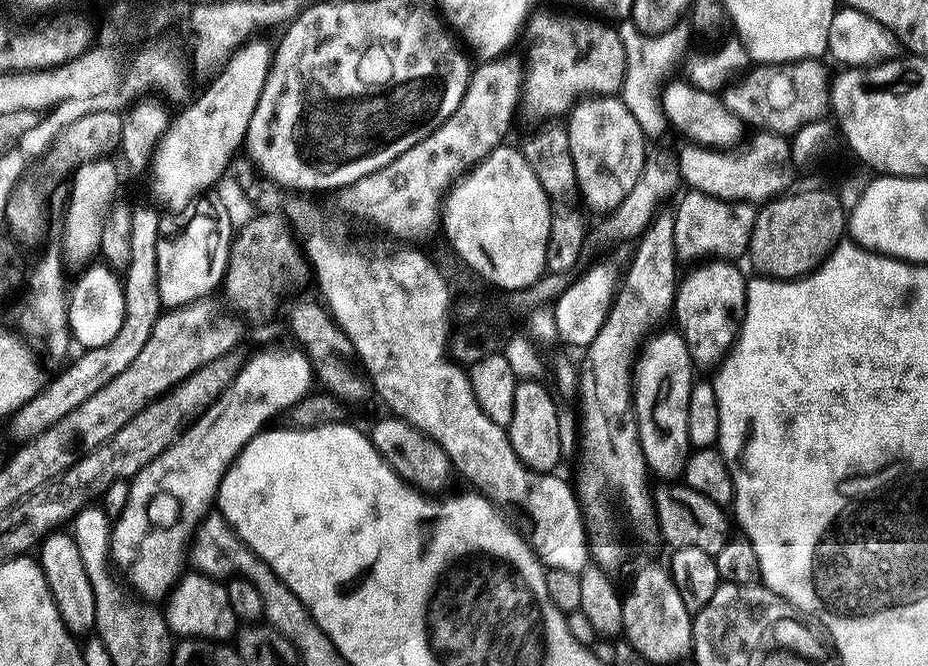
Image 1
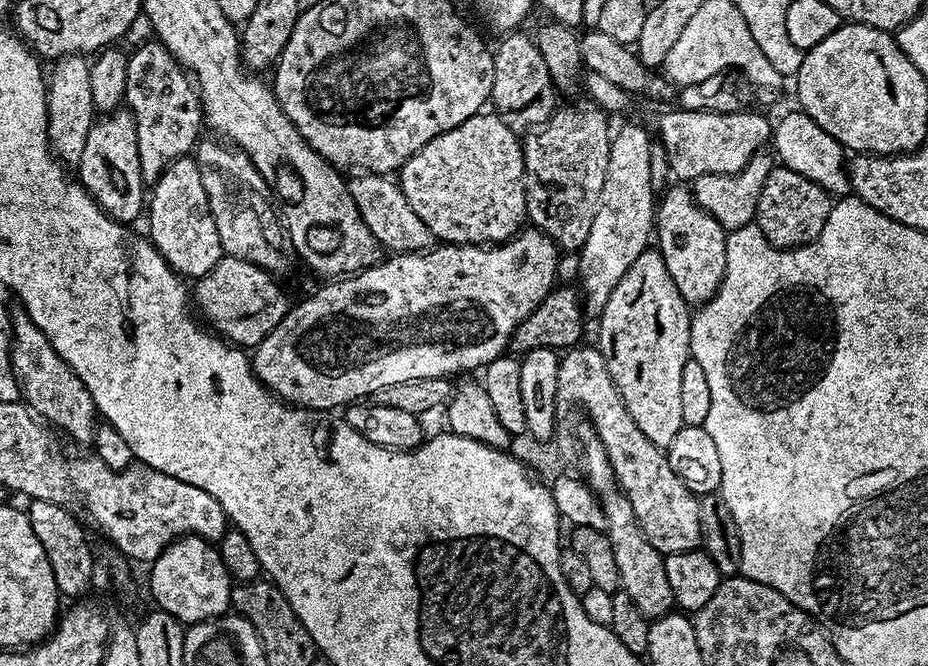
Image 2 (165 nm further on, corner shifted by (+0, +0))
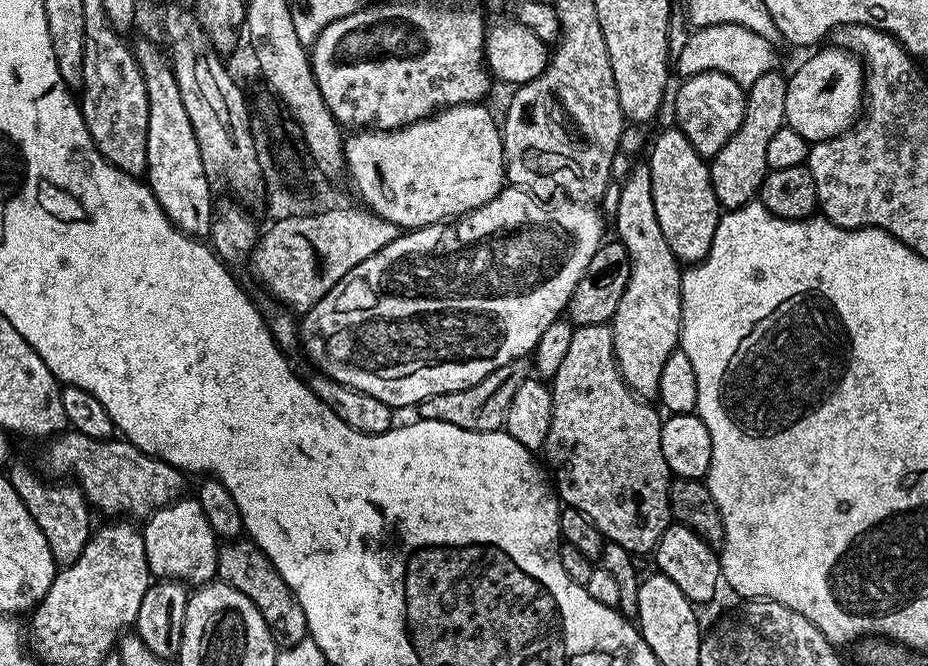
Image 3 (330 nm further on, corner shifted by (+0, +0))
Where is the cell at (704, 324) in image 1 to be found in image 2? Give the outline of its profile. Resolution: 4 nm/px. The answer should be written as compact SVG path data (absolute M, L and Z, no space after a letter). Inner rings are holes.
M669 187L659 197L655 209L654 236L660 239L658 251L666 262L674 286L690 306L703 306L720 290L726 270L726 230L702 211L687 187Z

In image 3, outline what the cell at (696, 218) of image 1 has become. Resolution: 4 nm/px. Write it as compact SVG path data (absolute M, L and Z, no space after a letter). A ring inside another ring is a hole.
M780 70L762 74L758 82L747 88L742 126L734 130L730 142L726 142L726 146L722 146L722 150L718 150L718 154L711 157L708 165L710 182L714 186L716 201L720 203L721 209L741 208L759 197L762 182L770 171L766 162L766 149L770 147L770 138L774 138L774 134L778 134L778 130L785 127L787 89L785 73L780 73Z

